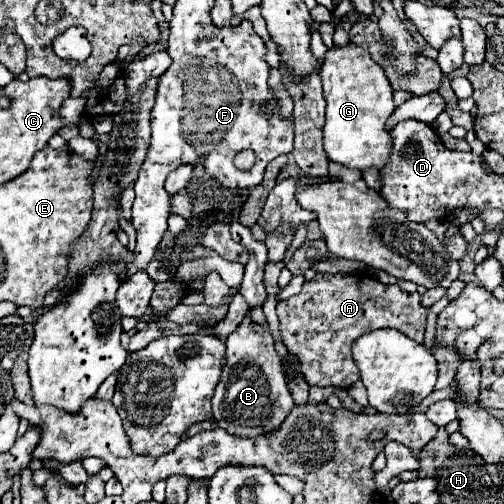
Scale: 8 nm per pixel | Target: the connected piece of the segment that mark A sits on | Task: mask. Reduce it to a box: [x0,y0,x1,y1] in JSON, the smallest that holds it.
[278,274,428,388]

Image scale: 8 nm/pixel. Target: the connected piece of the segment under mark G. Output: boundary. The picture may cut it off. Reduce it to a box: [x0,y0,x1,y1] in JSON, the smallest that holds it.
[320,42,396,170]

